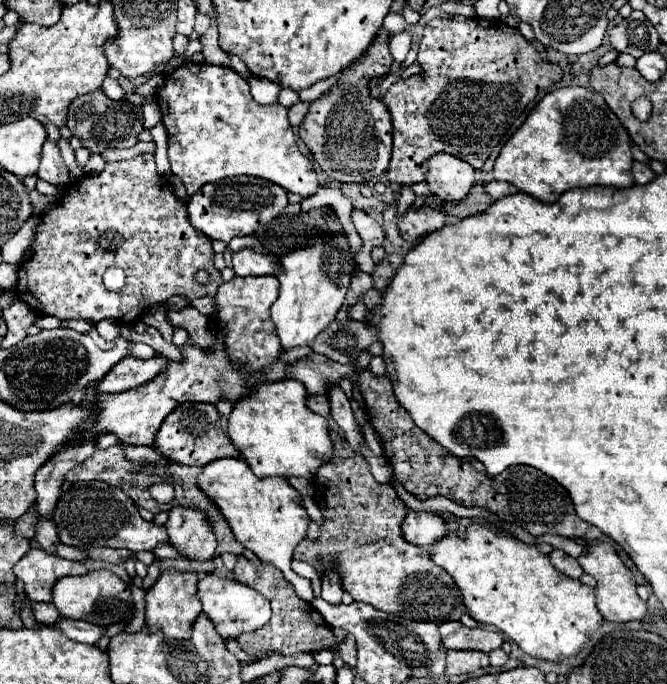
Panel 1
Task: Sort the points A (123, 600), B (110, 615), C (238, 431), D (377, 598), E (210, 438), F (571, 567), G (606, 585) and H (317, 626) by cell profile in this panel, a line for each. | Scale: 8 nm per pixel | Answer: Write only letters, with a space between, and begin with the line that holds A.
A B
C
D
E
F
G
H

